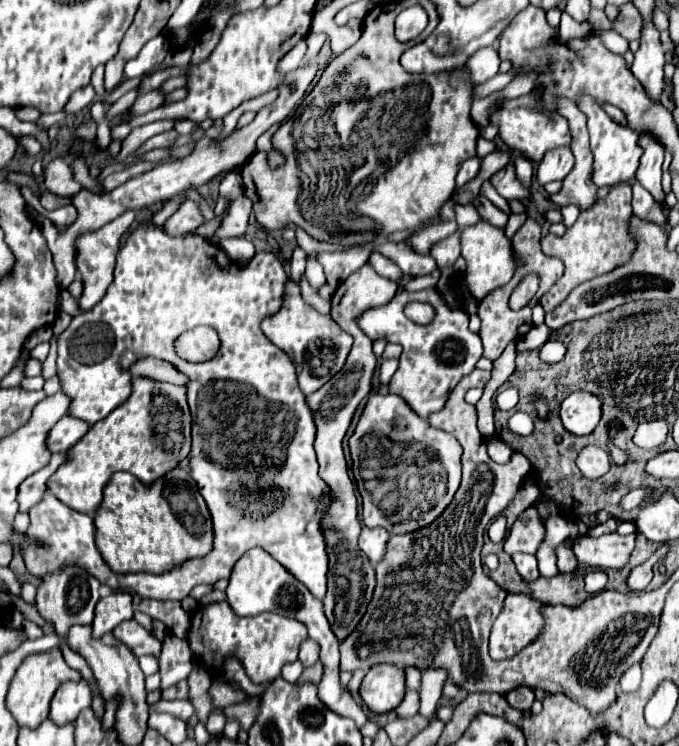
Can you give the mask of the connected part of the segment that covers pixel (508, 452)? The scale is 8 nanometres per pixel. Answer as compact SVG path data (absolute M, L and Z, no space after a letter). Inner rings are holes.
M490 437L488 439L488 455L496 461L496 463L506 463L510 461L510 457L514 455L512 445L504 443L500 437Z

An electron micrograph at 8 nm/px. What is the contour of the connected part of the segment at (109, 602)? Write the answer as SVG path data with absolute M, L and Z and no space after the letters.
M112 591L110 595L102 597L94 611L92 633L94 637L102 637L104 633L112 631L118 623L132 619L132 595L126 591Z

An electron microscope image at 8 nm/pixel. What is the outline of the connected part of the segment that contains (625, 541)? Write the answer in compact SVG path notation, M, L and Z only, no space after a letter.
M610 533L610 535L604 535L604 537L596 537L592 539L592 551L588 551L588 565L590 567L598 567L598 569L618 569L618 567L624 567L628 563L628 557L632 553L636 545L636 535L618 535L618 533Z

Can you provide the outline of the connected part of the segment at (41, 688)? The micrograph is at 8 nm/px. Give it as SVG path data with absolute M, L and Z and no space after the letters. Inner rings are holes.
M54 647L50 651L42 651L42 653L32 653L28 655L22 665L18 667L8 697L6 697L6 705L10 709L10 713L14 715L14 719L18 721L20 727L38 727L50 711L50 699L54 695L54 691L64 683L64 681L79 681L82 676L76 669L68 667L60 649Z

